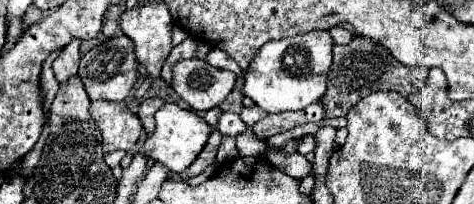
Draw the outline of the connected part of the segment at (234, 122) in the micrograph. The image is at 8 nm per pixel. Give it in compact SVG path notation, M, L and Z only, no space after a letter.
M221 113L217 129L221 135L229 135L229 137L239 137L241 133L247 131L247 125L241 121L241 117L237 113Z

